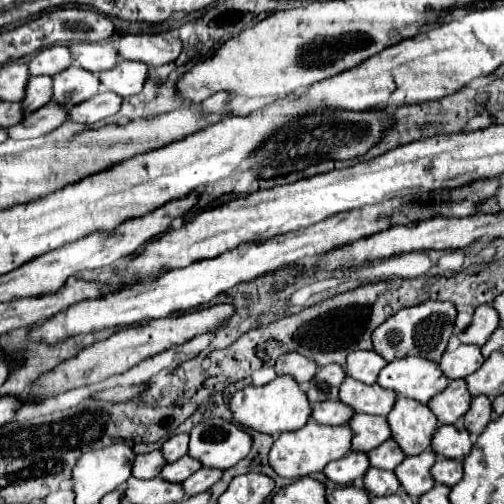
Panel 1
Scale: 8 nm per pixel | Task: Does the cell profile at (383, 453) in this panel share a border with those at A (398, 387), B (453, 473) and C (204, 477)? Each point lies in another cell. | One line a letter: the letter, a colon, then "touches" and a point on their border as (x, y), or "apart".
A: apart
B: apart
C: apart

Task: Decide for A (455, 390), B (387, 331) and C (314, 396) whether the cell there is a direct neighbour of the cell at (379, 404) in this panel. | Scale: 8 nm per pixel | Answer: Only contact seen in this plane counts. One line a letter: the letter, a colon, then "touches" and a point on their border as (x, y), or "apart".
A: apart
B: apart
C: touches (340, 386)

